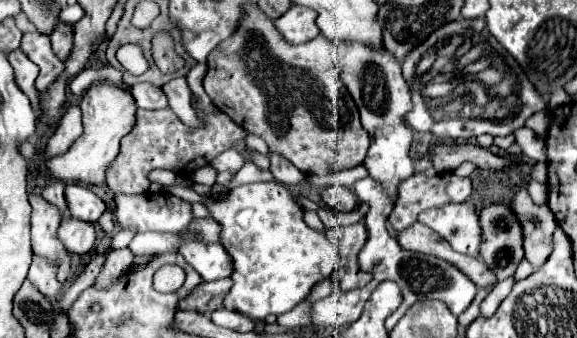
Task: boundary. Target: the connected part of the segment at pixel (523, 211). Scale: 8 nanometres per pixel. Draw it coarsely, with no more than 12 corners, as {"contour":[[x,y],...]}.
{"contour":[[520,186],[510,210],[522,224],[524,258],[540,268],[558,226],[548,206],[536,206]]}

